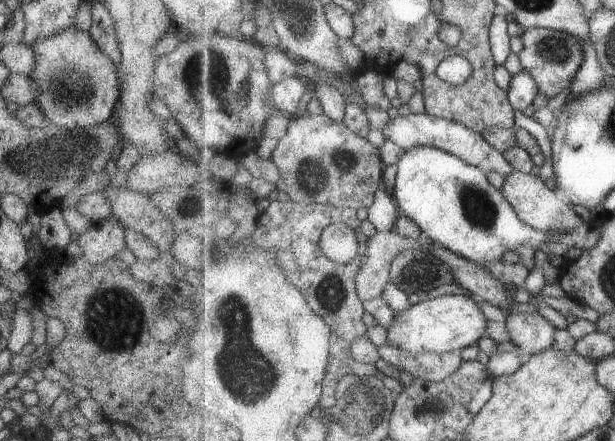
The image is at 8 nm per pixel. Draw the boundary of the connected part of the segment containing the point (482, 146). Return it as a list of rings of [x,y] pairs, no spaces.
[[[411,112],[405,117],[391,113],[389,122],[382,130],[382,133],[385,138],[390,138],[390,140],[393,140],[398,146],[404,147],[406,150],[418,145],[436,147],[460,157],[469,165],[481,168],[485,173],[496,171],[502,176],[508,176],[515,171],[512,164],[506,160],[505,154],[496,150],[483,137],[482,133],[477,133],[466,125],[443,120],[428,113],[415,115]]]

